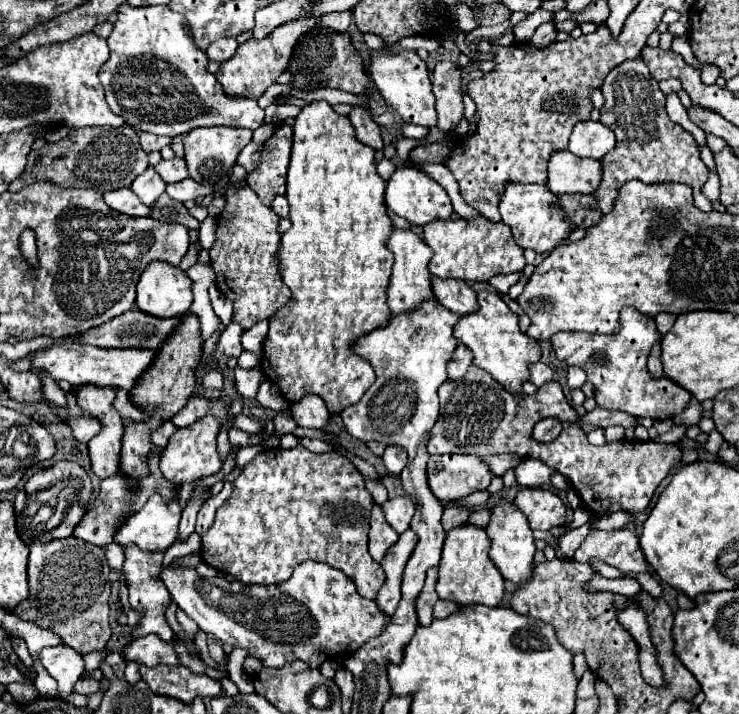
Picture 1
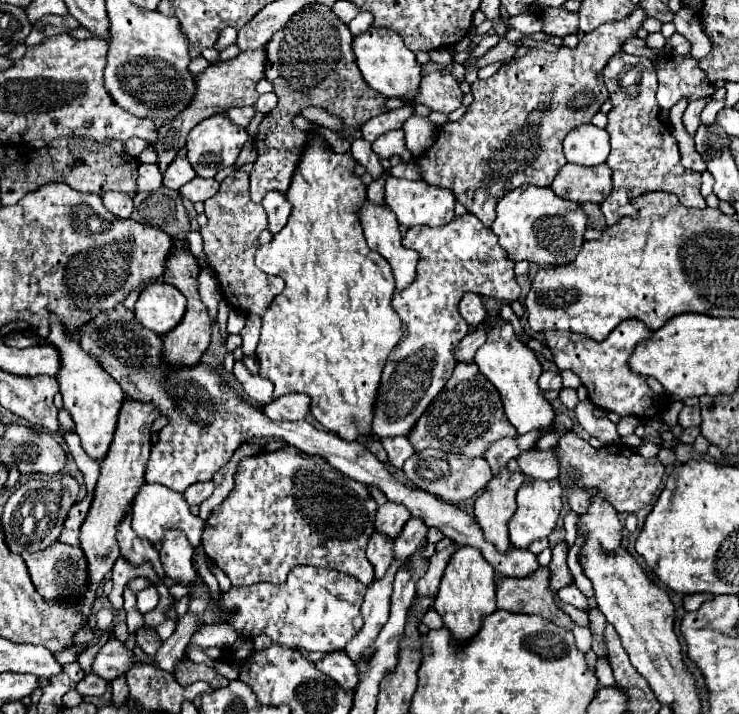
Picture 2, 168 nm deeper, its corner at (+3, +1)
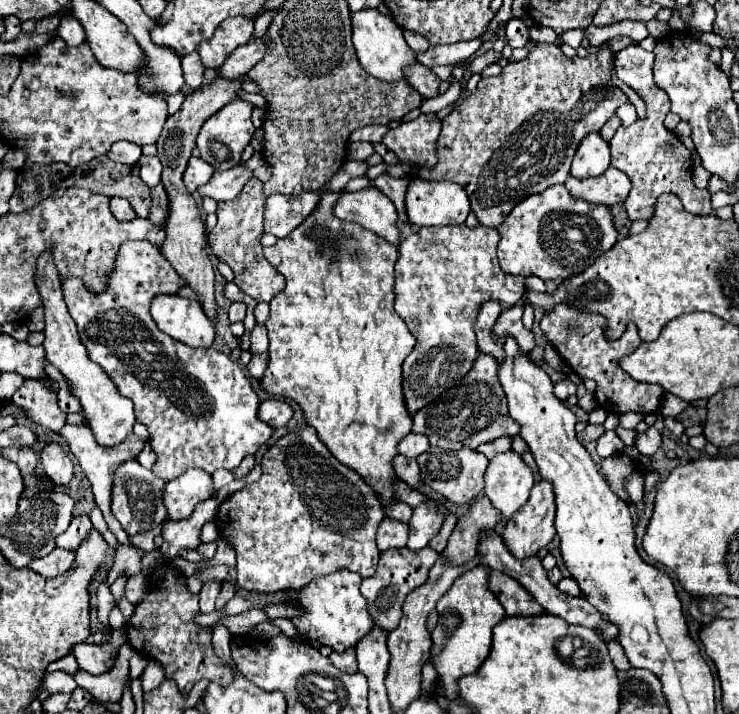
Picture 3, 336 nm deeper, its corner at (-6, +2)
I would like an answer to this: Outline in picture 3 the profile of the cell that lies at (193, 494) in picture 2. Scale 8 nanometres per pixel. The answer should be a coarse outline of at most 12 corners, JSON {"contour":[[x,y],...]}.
{"contour":[[229,470],[213,474],[213,490],[217,494],[223,486],[233,482]]}

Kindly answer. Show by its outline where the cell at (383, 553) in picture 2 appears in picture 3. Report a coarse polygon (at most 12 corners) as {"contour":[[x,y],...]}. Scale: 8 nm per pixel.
{"contour":[[389,548],[363,578],[375,626],[397,628],[439,554]]}

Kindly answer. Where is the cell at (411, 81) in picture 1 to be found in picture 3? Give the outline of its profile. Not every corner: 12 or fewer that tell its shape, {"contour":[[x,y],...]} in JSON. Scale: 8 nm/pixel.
{"contour":[[351,14],[353,44],[367,74],[405,80],[415,52],[393,18]]}

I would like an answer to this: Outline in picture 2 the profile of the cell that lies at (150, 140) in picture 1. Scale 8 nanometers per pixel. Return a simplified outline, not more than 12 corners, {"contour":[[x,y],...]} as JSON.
{"contour":[[136,137],[124,143],[124,155],[138,157],[148,143]]}

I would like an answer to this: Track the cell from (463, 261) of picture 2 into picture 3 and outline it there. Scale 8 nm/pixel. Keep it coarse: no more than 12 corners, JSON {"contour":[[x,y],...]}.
{"contour":[[481,224],[399,244],[411,416],[471,370],[481,304],[523,300]]}

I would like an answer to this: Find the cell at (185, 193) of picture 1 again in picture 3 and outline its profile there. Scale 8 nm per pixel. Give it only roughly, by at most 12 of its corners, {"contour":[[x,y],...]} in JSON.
{"contour":[[245,166],[215,172],[201,198],[233,200],[253,174]]}

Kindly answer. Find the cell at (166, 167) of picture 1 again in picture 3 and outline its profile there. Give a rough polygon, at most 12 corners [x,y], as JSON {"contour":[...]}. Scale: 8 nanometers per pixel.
{"contour":[[191,158],[183,174],[189,192],[207,184],[213,166]]}

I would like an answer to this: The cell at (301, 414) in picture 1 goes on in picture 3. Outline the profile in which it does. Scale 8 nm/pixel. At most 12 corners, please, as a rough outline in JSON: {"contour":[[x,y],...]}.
{"contour":[[263,400],[259,418],[281,428],[293,418],[285,400]]}

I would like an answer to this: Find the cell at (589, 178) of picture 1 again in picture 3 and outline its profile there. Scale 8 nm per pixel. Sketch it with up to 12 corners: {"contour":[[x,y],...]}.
{"contour":[[609,166],[597,178],[565,180],[575,198],[613,206],[631,190],[625,172]]}

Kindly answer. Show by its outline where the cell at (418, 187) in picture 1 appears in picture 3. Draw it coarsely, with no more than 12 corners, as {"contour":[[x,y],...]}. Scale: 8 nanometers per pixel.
{"contour":[[407,176],[405,210],[411,226],[463,224],[469,198],[455,182]]}

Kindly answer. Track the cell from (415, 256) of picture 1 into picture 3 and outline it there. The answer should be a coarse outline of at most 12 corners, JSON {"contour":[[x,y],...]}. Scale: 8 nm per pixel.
{"contour":[[375,186],[343,190],[335,216],[399,246],[397,208]]}

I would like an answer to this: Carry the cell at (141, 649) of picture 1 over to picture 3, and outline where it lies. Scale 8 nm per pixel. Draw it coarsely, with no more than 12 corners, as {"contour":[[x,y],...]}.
{"contour":[[125,630],[105,644],[81,642],[71,652],[81,670],[105,674],[127,642]]}

